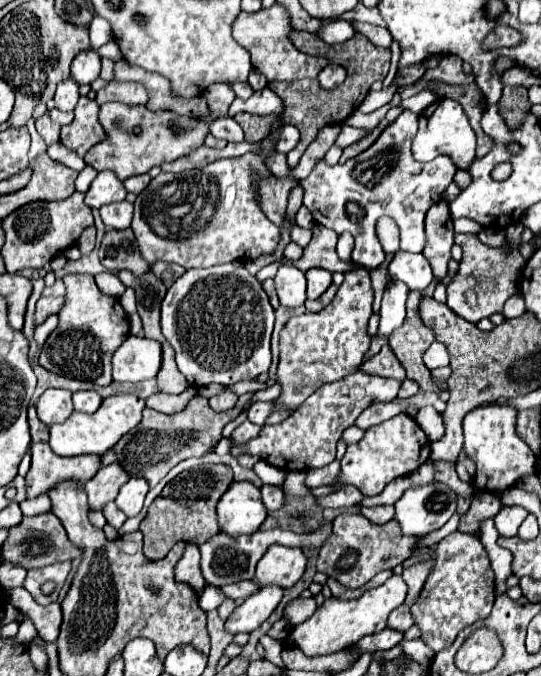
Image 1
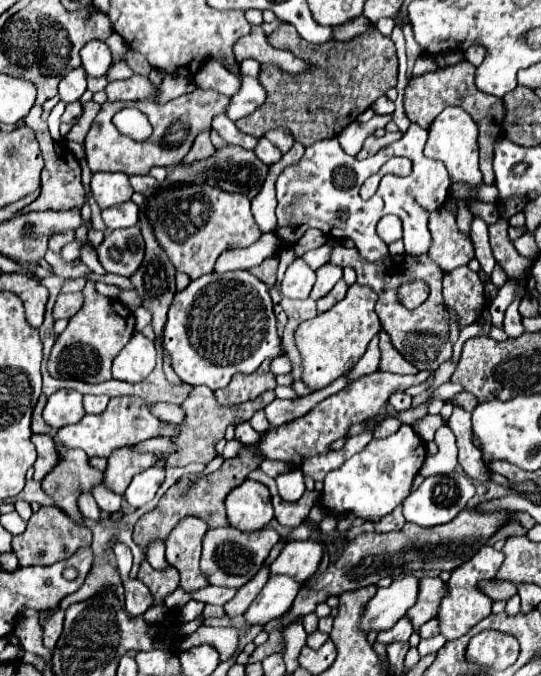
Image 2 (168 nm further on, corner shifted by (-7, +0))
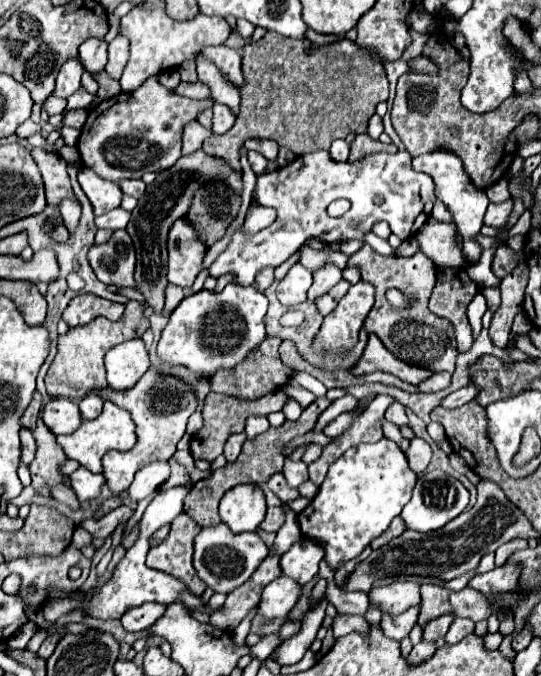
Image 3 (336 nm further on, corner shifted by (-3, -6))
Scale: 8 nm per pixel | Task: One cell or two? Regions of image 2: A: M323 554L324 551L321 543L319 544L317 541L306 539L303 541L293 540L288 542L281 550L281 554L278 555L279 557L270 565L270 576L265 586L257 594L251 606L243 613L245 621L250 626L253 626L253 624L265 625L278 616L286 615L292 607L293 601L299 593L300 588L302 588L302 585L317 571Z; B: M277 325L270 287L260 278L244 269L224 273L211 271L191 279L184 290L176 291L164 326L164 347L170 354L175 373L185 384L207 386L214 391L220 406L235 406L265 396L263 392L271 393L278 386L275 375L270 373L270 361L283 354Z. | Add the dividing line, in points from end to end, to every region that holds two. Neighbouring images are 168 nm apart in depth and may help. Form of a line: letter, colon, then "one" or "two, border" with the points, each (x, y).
A: two, border (270, 574), (286, 574), (293, 577), (301, 585)
B: two, border (269, 361), (266, 360), (252, 373), (237, 373), (225, 387), (217, 388), (214, 391)

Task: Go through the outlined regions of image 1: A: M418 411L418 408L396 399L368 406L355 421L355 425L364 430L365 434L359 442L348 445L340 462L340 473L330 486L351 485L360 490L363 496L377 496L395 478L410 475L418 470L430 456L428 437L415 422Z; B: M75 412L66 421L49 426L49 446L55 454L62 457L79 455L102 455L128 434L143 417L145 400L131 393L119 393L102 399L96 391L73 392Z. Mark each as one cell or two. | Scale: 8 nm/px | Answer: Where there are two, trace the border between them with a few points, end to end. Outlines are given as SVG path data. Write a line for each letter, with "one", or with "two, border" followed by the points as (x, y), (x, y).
A: two, border (414, 419), (406, 413), (399, 413), (364, 430)
B: two, border (103, 399), (101, 404), (91, 413), (75, 411)

